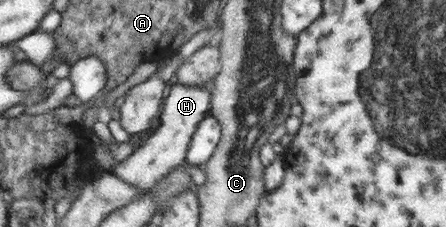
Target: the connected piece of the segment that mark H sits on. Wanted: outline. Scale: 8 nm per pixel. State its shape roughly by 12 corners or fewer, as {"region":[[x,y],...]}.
{"region":[[176,83],[161,123],[112,173],[153,189],[187,162],[212,111],[207,87]]}

